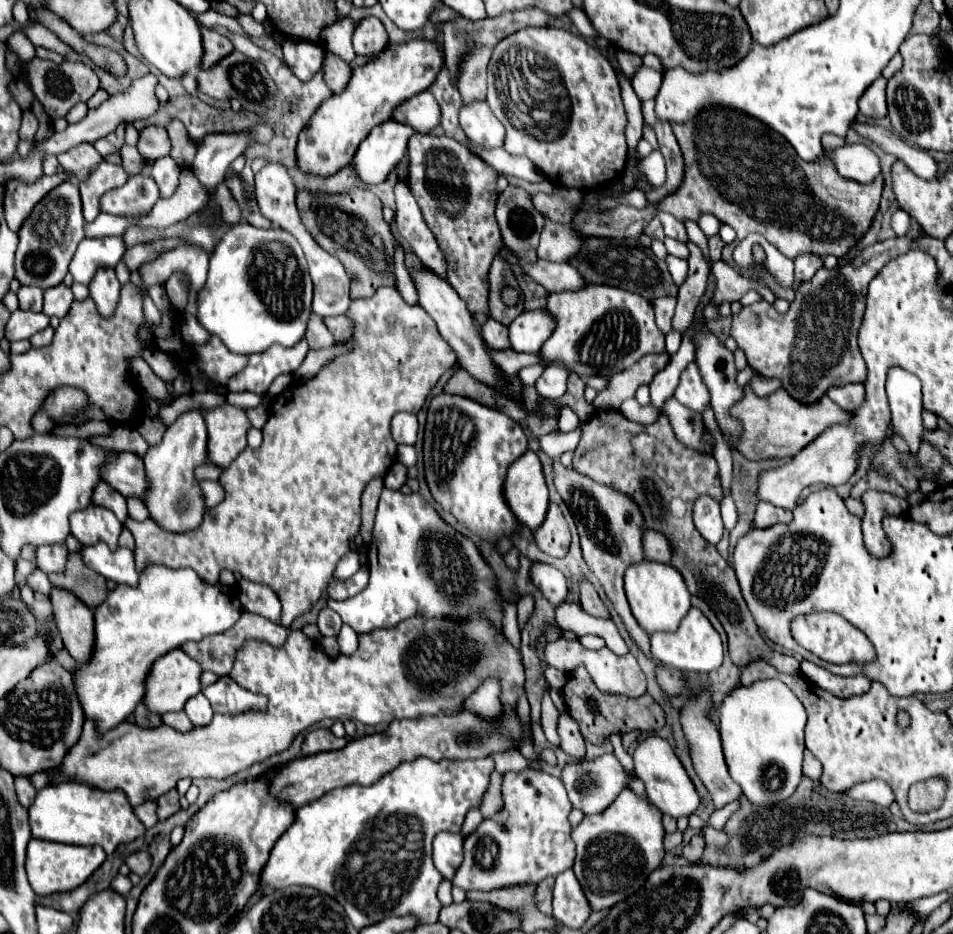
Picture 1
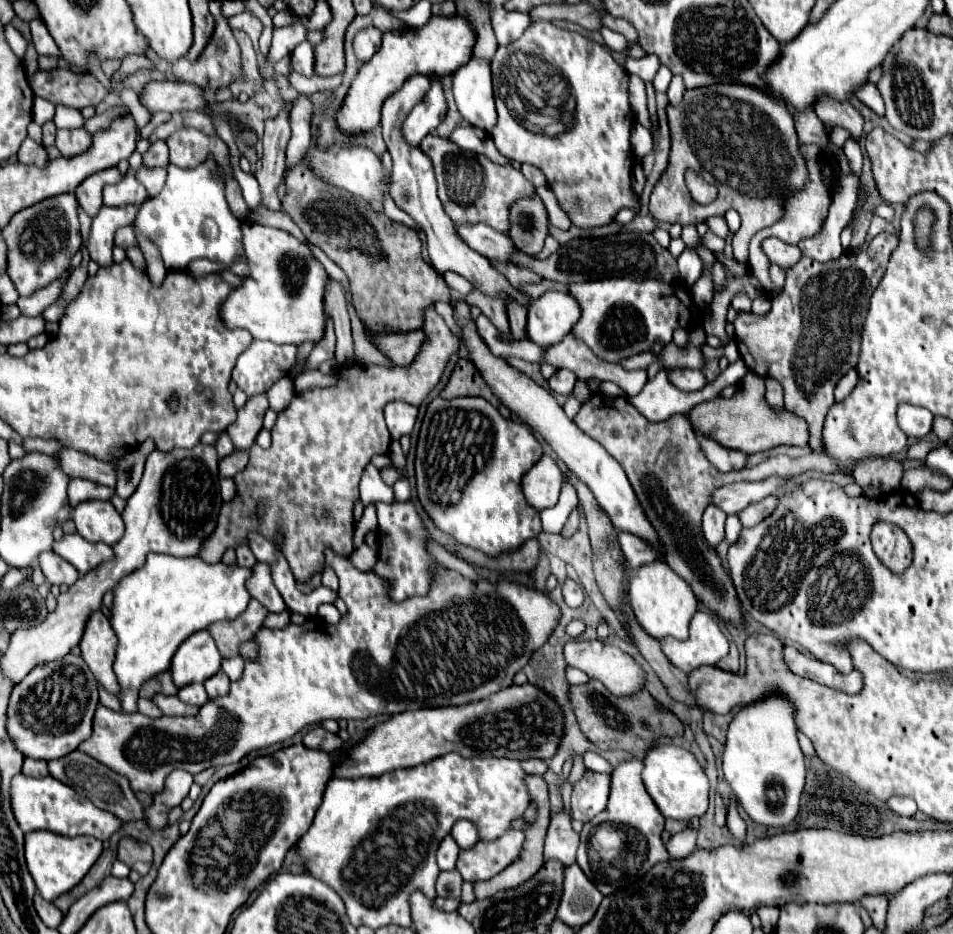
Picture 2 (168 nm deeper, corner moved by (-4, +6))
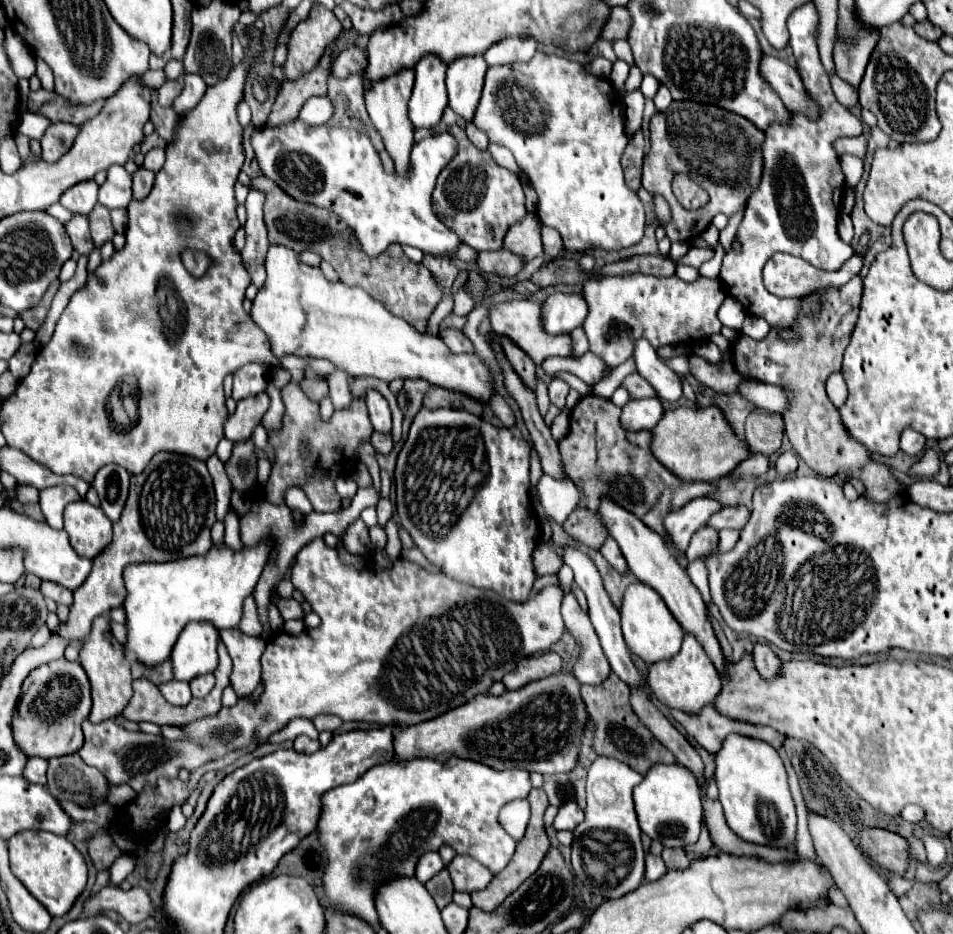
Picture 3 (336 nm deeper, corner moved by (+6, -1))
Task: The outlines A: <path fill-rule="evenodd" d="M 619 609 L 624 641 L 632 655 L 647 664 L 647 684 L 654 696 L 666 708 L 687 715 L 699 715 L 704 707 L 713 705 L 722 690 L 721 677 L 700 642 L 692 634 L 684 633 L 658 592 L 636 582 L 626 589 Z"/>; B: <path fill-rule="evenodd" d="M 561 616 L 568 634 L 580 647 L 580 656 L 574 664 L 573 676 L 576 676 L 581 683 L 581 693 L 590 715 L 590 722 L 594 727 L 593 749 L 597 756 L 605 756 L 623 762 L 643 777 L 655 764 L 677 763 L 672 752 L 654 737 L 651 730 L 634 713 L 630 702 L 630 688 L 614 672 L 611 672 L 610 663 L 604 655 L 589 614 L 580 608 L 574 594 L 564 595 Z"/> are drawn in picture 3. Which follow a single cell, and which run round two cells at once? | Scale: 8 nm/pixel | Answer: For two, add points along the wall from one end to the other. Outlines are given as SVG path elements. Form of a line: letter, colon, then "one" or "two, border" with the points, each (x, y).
A: two, border (685, 634), (679, 650), (675, 654), (666, 660), (656, 661), (648, 667)
B: two, border (611, 672), (602, 683), (581, 685)

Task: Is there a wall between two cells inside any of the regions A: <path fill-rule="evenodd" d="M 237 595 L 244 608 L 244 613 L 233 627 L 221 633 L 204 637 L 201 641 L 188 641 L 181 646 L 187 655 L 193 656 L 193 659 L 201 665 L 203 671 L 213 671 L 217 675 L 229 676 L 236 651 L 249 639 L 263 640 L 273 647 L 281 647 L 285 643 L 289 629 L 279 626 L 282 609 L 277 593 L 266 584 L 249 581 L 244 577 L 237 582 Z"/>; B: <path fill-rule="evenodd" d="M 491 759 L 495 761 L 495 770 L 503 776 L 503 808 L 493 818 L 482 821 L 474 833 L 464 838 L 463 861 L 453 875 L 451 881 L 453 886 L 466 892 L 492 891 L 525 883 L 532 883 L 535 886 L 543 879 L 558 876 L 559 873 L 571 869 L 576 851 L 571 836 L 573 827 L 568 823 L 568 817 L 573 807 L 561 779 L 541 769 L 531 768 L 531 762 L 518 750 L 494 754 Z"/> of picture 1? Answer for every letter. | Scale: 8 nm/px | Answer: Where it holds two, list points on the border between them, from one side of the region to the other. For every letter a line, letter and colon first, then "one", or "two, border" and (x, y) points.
A: two, border (244, 610), (261, 614), (278, 624)
B: two, border (530, 768), (528, 767), (519, 772), (508, 771), (502, 775)

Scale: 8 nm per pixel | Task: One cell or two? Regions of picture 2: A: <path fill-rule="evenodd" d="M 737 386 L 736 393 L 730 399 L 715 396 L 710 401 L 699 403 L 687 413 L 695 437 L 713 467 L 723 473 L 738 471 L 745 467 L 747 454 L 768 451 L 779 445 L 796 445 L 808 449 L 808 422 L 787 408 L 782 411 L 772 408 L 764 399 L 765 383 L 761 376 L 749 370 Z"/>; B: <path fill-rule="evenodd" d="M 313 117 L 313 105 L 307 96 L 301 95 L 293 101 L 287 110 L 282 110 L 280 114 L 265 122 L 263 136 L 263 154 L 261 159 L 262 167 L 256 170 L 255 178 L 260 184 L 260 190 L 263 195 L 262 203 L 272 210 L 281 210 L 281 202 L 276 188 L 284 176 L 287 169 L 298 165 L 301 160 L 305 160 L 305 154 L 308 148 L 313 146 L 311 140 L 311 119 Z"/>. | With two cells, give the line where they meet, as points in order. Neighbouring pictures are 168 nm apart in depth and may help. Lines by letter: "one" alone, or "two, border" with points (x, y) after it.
A: two, border (695, 432), (703, 432), (725, 447), (733, 448), (746, 454)
B: two, border (288, 109), (290, 136), (284, 149), (285, 170)

